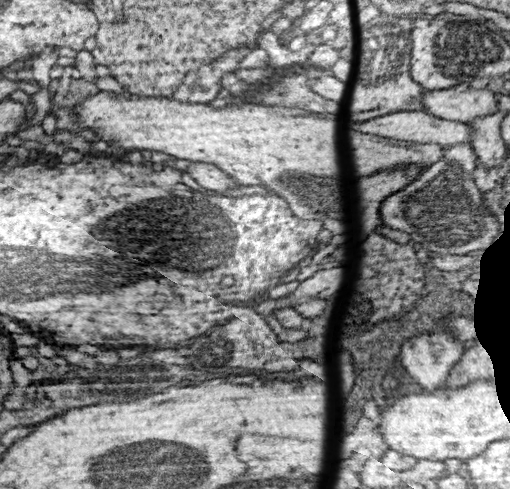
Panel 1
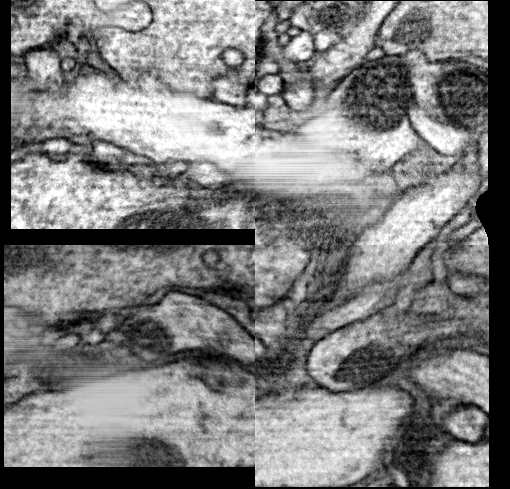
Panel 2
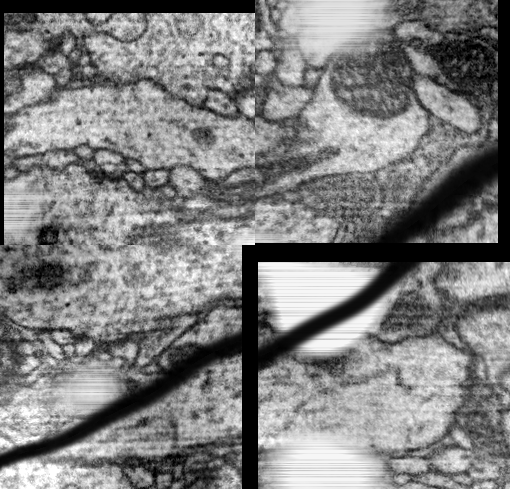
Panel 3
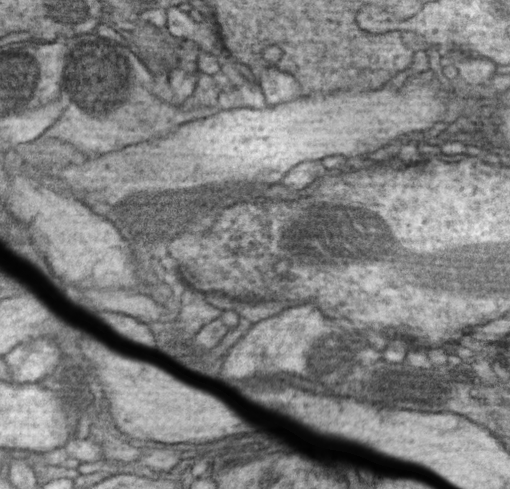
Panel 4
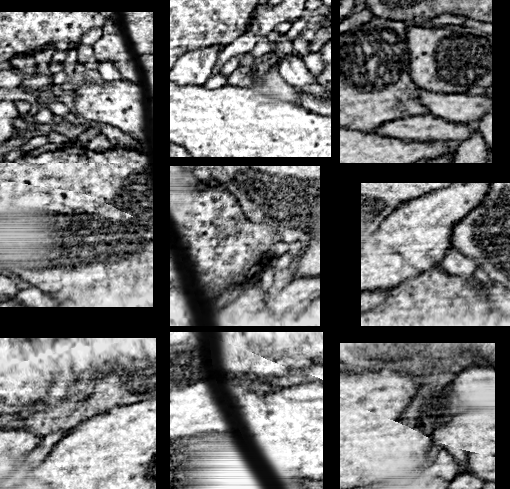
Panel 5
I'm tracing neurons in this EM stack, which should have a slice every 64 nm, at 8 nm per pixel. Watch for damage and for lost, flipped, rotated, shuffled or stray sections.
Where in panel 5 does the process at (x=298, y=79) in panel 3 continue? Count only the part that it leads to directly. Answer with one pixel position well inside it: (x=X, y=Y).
(x=293, y=69)

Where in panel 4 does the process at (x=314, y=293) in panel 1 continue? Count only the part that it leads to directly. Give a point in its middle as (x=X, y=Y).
(x=139, y=307)

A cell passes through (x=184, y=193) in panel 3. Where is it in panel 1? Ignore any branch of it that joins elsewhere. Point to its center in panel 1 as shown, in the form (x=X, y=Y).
(x=211, y=179)

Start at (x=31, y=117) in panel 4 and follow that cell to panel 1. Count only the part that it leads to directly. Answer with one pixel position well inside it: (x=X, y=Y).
(x=468, y=105)

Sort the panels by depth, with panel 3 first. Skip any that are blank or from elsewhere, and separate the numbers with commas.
3, 2, 4, 5, 1

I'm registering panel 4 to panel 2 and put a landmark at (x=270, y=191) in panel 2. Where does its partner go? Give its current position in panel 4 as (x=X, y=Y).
(x=215, y=182)

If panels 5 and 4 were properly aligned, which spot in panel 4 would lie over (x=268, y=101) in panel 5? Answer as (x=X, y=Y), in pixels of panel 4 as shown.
(x=202, y=123)

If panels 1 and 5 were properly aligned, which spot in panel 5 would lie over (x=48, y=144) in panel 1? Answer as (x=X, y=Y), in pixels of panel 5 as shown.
(x=71, y=134)

